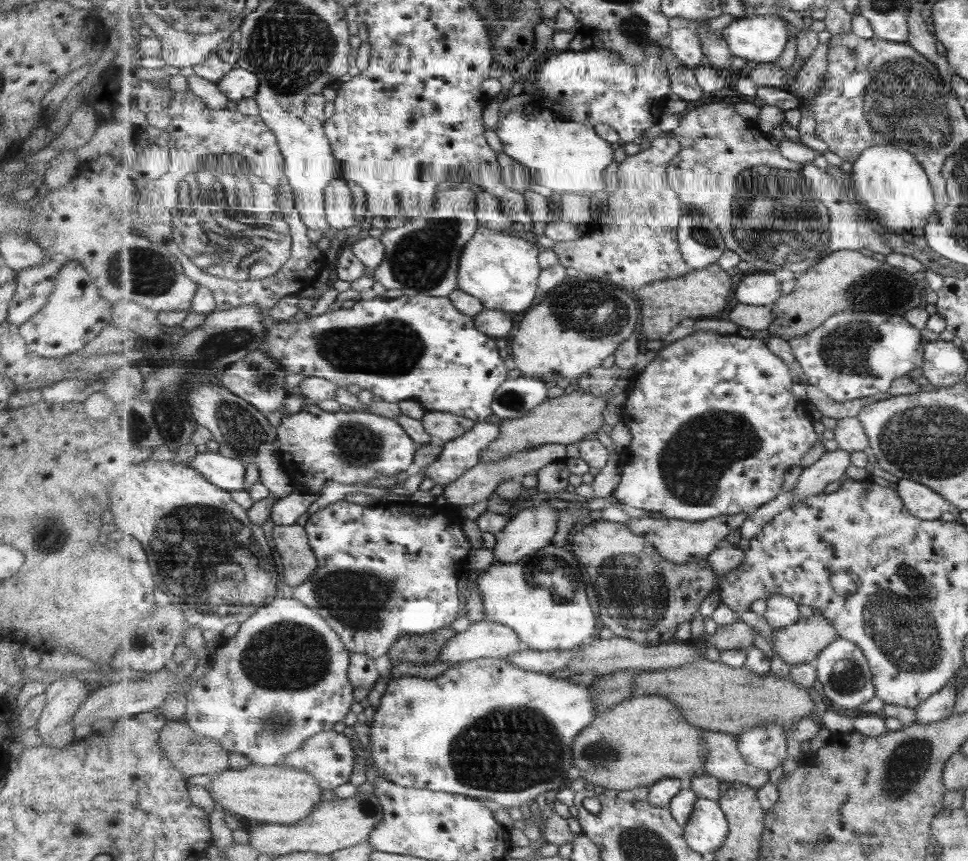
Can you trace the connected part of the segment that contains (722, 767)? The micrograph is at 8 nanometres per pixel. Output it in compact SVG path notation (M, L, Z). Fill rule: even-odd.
M704 731L702 740L707 747L704 774L728 783L748 784L757 790L769 782L769 772L761 771L745 761L736 735Z

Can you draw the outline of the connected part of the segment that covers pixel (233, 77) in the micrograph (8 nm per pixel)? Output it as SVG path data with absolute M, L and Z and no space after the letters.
M236 66L218 82L218 87L226 99L240 101L253 98L260 88L260 80L255 72Z

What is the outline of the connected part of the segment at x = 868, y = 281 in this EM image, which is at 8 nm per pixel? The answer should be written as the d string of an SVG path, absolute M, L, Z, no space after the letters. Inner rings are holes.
M837 251L824 258L819 264L805 274L800 274L797 279L795 292L791 295L782 296L772 306L774 321L768 328L770 336L780 336L783 340L793 340L801 336L807 336L810 332L817 330L832 316L852 310L853 312L879 312L889 316L904 316L910 310L922 307L924 297L921 291L924 282L915 280L913 276L901 268L890 266L888 262L880 262L875 258L867 257L859 251Z

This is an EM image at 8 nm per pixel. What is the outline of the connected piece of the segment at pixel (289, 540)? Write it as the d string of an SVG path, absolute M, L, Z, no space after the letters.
M275 525L272 538L283 560L284 582L294 589L308 581L319 566L304 526Z

